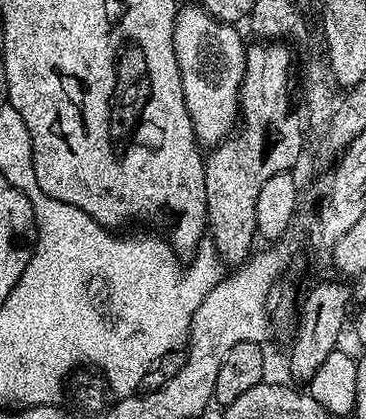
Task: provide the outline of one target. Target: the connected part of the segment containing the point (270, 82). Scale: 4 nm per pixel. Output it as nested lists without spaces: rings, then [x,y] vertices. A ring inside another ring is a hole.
[[[261,39],[253,44],[246,48],[246,73],[243,75],[241,87],[239,128],[210,152],[213,154],[205,157],[203,184],[207,187],[207,233],[211,244],[217,248],[217,256],[229,267],[248,261],[254,252],[253,241],[257,237],[255,203],[259,203],[259,191],[263,188],[263,183],[267,183],[271,175],[290,172],[294,168],[292,165],[300,159],[301,148],[305,145],[301,138],[303,121],[299,113],[297,118],[297,113],[293,110],[293,89],[289,86],[289,72],[293,69],[293,53],[289,49],[292,48],[284,41]]]

